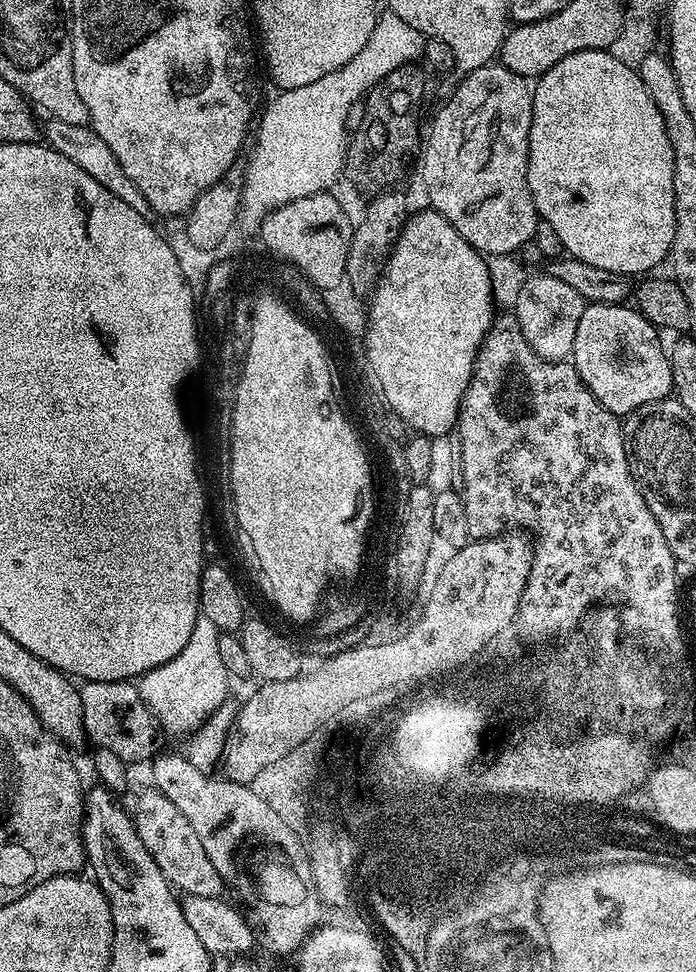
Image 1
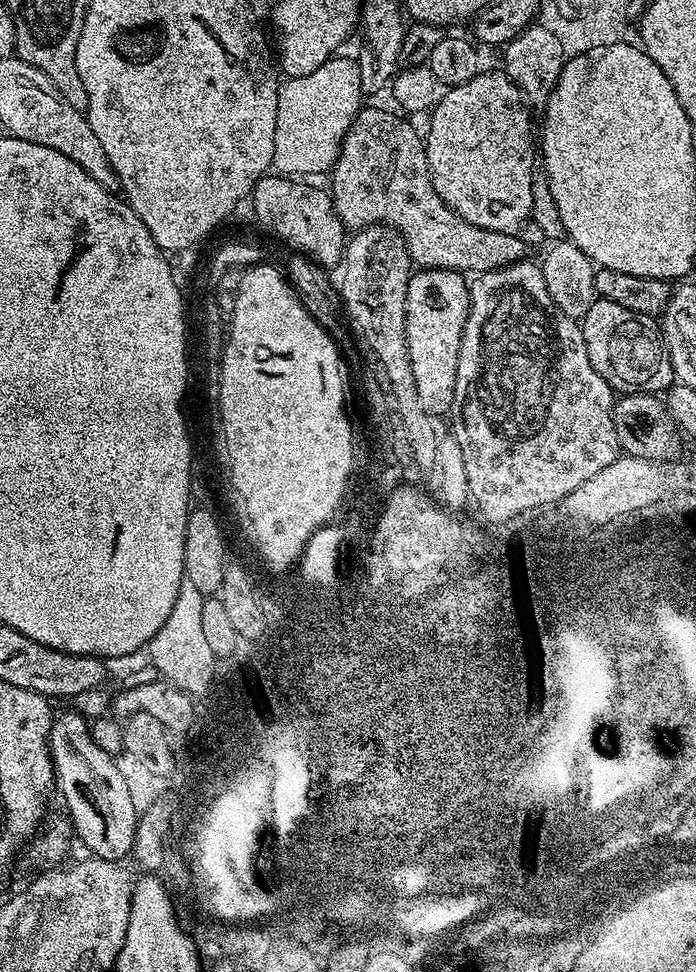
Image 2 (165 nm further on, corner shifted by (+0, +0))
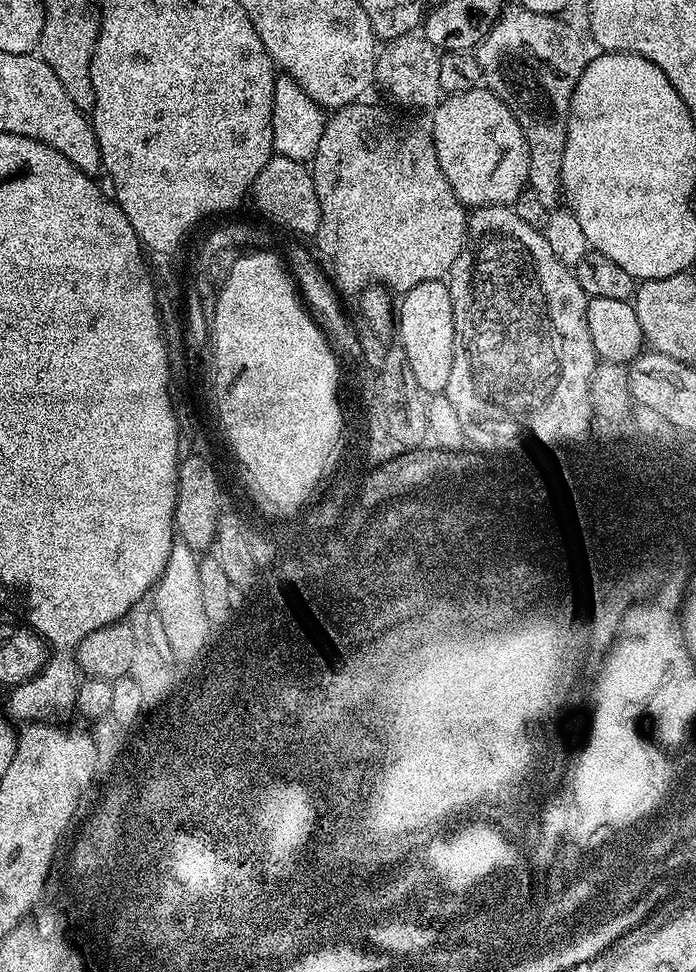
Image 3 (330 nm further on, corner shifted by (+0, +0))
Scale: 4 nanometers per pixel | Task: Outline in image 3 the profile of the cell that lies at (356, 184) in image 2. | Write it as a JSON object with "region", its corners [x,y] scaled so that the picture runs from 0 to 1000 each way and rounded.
{"region":[[[513,105],[499,107],[496,111],[484,111],[467,122],[463,143],[457,146],[457,154],[445,166],[445,176],[457,200],[457,212],[464,219],[464,235],[458,236],[461,239],[458,247],[473,275],[477,276],[478,280],[483,280],[483,285],[489,289],[487,299],[490,301],[517,302],[527,296],[550,293],[553,297],[562,298],[565,301],[579,302],[614,288],[631,288],[647,279],[658,261],[665,259],[670,254],[672,218],[668,211],[662,210],[661,205],[652,200],[647,187],[639,188],[639,183],[632,181],[632,174],[626,171],[629,166],[622,164],[622,154],[621,151],[616,151],[615,144],[609,143],[609,140],[596,135],[593,131],[572,124],[565,118],[542,114],[540,105],[523,106]]]}

